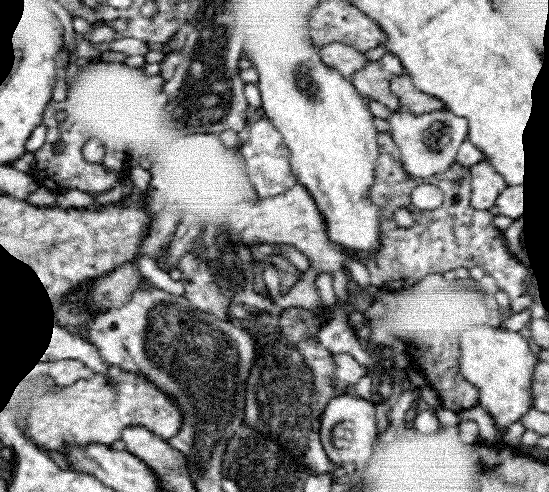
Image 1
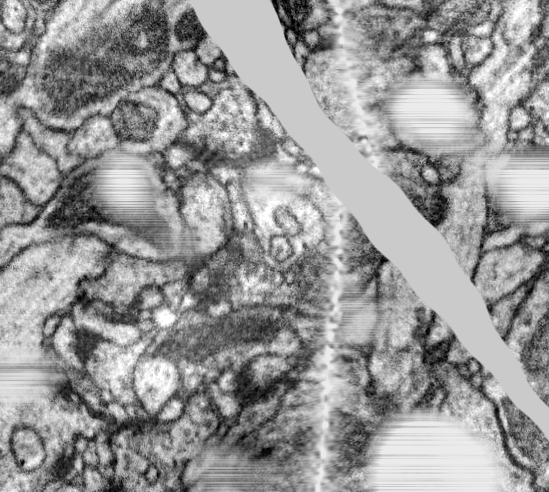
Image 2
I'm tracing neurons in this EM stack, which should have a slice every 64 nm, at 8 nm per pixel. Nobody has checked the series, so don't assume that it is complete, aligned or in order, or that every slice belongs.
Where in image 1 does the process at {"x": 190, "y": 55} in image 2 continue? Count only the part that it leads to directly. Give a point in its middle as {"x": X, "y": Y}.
{"x": 486, "y": 182}

